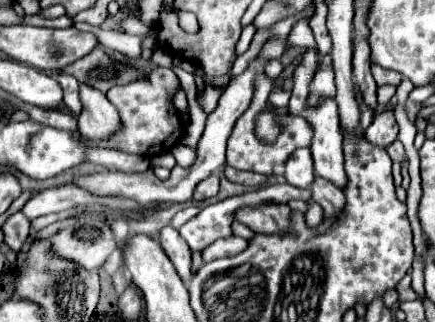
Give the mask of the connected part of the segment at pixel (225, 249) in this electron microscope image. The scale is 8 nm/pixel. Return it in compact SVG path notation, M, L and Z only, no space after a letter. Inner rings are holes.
M230 235L228 239L218 239L202 251L202 263L210 263L212 259L220 259L220 257L232 257L232 255L244 251L246 245L248 245L248 241L242 237L236 237L236 235Z

